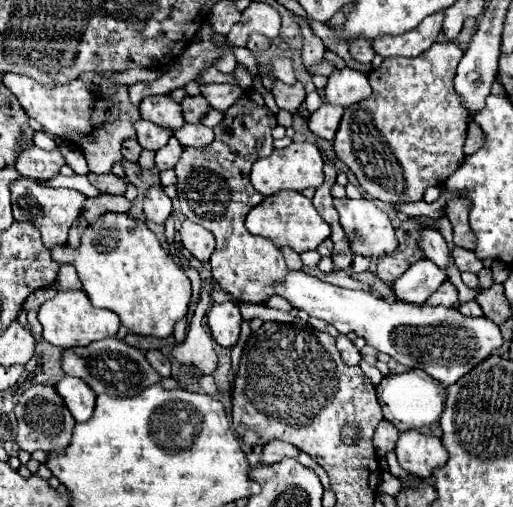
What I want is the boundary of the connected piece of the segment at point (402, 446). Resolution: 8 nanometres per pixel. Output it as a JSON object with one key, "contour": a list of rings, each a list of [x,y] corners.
{"contour":[[[404,431],[396,441],[398,463],[406,473],[428,479],[434,467],[446,463],[448,453],[442,447],[442,441],[432,435],[424,435],[420,431]]]}

